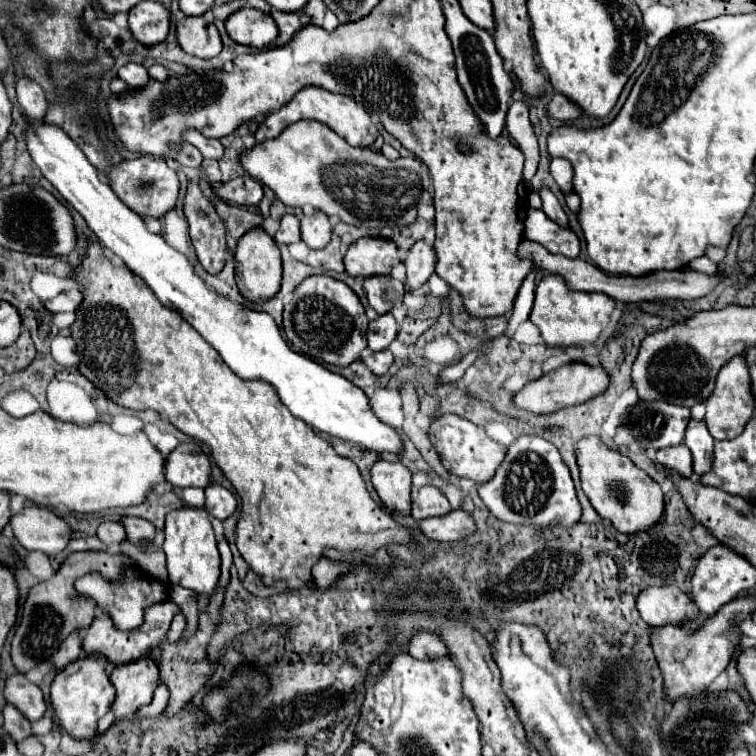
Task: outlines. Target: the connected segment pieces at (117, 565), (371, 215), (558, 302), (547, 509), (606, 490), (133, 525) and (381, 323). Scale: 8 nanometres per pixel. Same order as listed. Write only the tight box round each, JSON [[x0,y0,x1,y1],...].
[[11,552,135,674],[239,120,431,228],[529,274,615,346],[477,434,581,528],[575,436,663,532],[121,516,155,542],[367,312,397,352]]

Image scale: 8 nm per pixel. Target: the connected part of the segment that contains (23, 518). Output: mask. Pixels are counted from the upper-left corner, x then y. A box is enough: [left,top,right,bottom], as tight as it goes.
[9,506,71,556]

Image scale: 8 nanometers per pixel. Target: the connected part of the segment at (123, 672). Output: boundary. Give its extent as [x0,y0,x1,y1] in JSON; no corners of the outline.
[109,656,159,718]

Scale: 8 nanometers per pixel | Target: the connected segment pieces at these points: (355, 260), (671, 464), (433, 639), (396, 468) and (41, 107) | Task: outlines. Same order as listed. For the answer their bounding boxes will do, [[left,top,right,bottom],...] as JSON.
[[345,238,397,278],[657,444,693,478],[407,630,449,660],[371,460,411,514],[17,78,47,120]]

